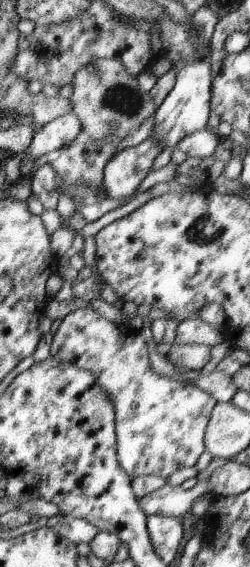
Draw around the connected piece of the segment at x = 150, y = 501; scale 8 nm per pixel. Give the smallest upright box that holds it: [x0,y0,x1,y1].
[137,480,208,519]

